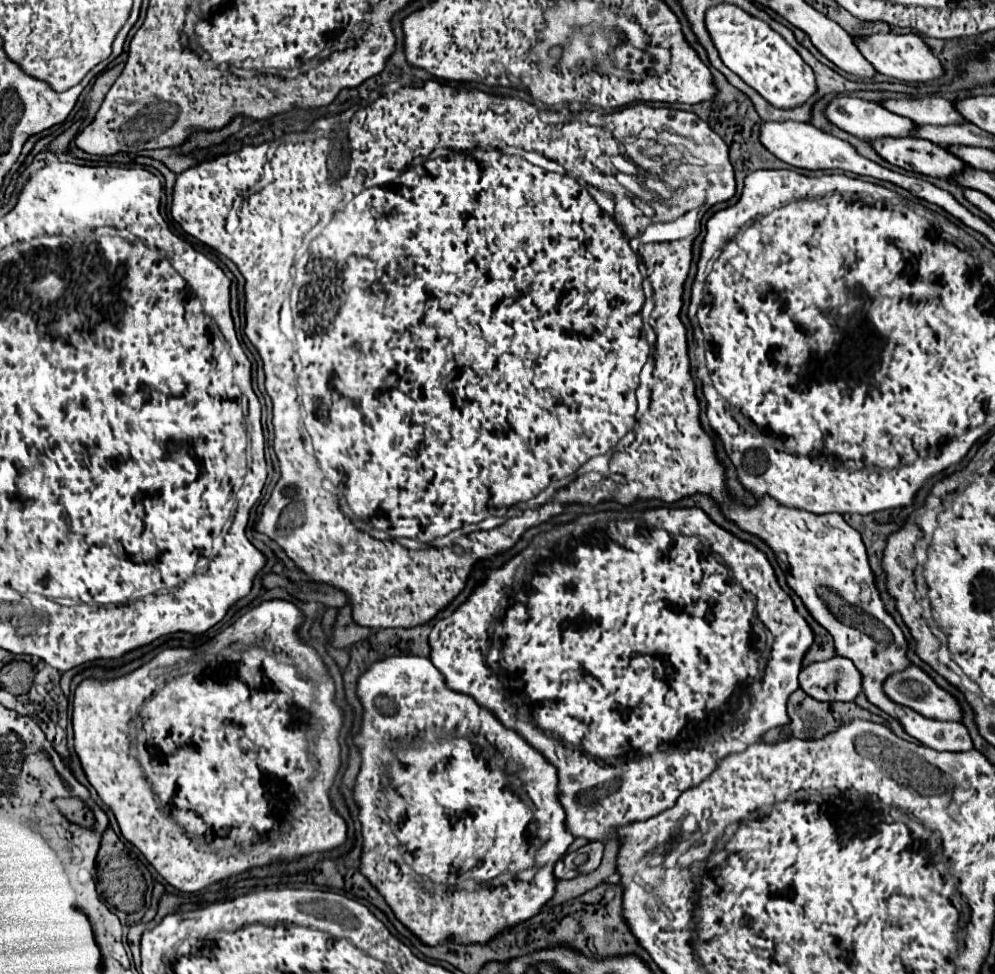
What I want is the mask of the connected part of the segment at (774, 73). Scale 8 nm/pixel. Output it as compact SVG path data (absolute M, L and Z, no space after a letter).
M722 3L706 13L706 27L724 65L756 89L768 103L778 109L794 109L804 105L816 91L816 75L812 67L764 21L748 15L736 5Z

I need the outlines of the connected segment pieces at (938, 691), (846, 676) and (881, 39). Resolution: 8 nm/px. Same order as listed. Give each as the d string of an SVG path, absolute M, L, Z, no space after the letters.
M908 667L886 683L886 693L916 713L936 721L962 721L960 701L920 667Z
M832 657L802 669L800 687L818 701L854 701L862 693L862 673L846 657Z
M878 33L868 37L854 39L858 49L862 49L862 55L874 65L874 69L886 77L904 81L904 83L926 83L932 79L940 79L944 75L944 67L938 59L938 55L926 45L926 41L920 35L908 33L908 35L894 35L894 33Z

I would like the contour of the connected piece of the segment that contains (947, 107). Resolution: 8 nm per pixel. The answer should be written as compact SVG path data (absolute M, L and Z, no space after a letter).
M930 95L922 99L890 99L882 103L886 109L912 119L918 125L962 125L968 123L952 101Z

